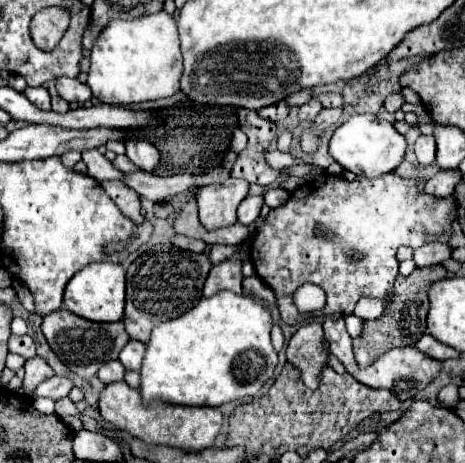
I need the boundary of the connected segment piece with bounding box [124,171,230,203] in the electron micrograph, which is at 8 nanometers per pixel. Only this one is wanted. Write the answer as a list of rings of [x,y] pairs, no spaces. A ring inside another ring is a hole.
[[[136,171],[136,173],[128,173],[126,175],[126,185],[134,187],[136,193],[140,197],[146,197],[154,203],[162,203],[168,201],[174,195],[186,193],[190,189],[200,189],[212,183],[222,183],[226,181],[230,175],[212,175],[204,173],[204,175],[170,175],[170,177],[158,177],[154,173],[146,173],[146,171]]]

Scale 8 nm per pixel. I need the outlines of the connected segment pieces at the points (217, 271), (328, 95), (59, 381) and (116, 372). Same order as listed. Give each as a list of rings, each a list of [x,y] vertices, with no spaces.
[[[232,257],[220,265],[214,265],[204,283],[202,295],[212,297],[220,291],[242,293],[242,263],[240,257]]]
[[[332,91],[320,93],[316,99],[322,101],[324,107],[342,107],[344,105],[344,97],[340,93],[332,93]]]
[[[54,375],[54,377],[50,377],[50,379],[42,381],[42,383],[36,387],[36,389],[34,389],[34,393],[32,393],[32,397],[50,397],[50,399],[58,401],[58,399],[66,397],[66,395],[68,395],[68,391],[70,391],[72,387],[74,387],[74,385],[72,385],[72,381],[70,381],[70,379]]]
[[[106,361],[106,365],[102,365],[102,369],[98,371],[98,379],[104,385],[110,385],[114,381],[122,381],[124,377],[124,367],[120,361]]]

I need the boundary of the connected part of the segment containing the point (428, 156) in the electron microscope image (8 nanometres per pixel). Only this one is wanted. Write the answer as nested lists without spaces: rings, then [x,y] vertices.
[[[420,135],[416,145],[414,145],[414,153],[418,157],[418,163],[422,167],[426,165],[432,165],[434,163],[434,155],[436,155],[436,143],[434,143],[434,137],[426,137],[426,135]]]

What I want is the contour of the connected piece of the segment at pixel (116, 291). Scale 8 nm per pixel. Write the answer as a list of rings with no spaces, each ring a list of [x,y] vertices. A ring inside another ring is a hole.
[[[100,261],[86,265],[70,279],[64,291],[64,307],[78,317],[110,323],[122,319],[124,295],[126,295],[126,269],[118,263]]]

